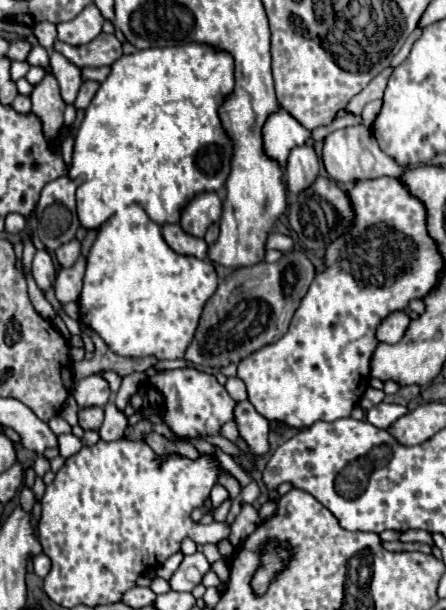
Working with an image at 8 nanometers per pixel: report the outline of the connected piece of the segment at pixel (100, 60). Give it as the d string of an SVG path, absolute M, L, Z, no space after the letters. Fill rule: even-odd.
M104 32L96 40L82 46L70 46L56 40L54 50L64 54L78 68L110 66L122 56L122 44L118 42L118 38L114 34L104 34Z

